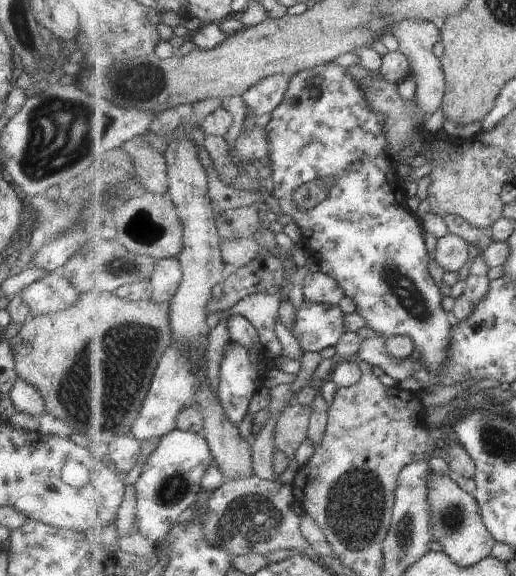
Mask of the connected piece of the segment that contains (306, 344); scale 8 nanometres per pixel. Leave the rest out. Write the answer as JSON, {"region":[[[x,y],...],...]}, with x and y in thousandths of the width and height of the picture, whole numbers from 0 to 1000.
{"region":[[[597,521],[579,535],[572,568],[564,573],[587,609],[609,611],[649,602],[671,576],[669,543],[659,531]]]}

